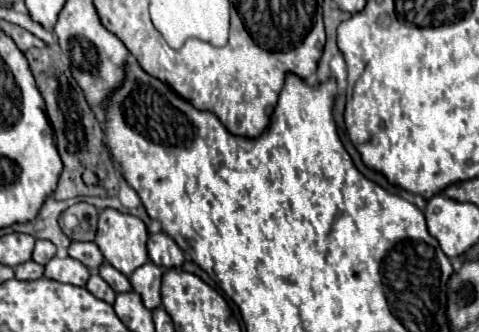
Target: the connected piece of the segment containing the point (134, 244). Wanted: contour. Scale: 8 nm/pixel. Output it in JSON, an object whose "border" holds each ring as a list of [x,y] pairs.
{"border":[[[106,208],[98,216],[96,244],[116,270],[130,276],[136,268],[148,262],[146,250],[148,230],[144,222],[132,214],[122,214],[114,208]]]}

